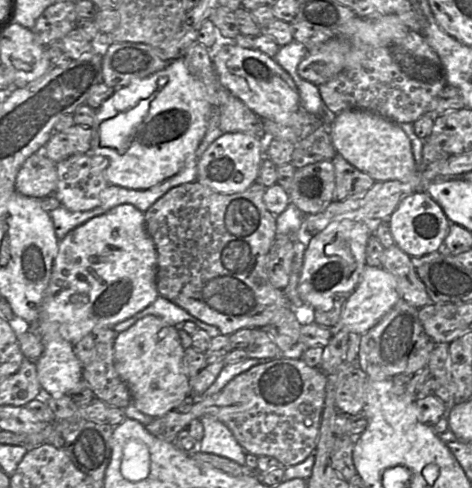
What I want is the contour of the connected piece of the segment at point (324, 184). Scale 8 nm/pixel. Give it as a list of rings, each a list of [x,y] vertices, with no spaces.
[[[332,161],[297,168],[288,190],[292,202],[304,215],[324,210],[334,201],[335,172]]]

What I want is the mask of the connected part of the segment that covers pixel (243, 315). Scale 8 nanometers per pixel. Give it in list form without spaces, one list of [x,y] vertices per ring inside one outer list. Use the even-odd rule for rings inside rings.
[[[194,181],[170,189],[145,212],[146,229],[157,250],[157,289],[159,295],[183,308],[200,321],[216,326],[223,335],[231,335],[244,328],[263,328],[270,323],[278,310],[290,308],[291,305],[283,290],[274,287],[268,276],[268,254],[277,237],[277,227],[276,216],[267,209],[264,203],[266,188],[268,187],[255,182],[243,192],[222,194],[201,184],[199,181]]]

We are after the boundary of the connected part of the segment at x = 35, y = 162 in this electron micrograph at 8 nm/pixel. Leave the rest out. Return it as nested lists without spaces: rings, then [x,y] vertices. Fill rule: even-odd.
[[[42,151],[29,156],[15,179],[15,191],[34,198],[54,196],[57,188],[56,163]]]

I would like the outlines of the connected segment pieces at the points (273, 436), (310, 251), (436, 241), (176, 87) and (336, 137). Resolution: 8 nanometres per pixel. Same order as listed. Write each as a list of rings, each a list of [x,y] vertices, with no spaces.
[[[279,353],[274,359],[237,375],[219,392],[197,396],[188,412],[171,410],[145,427],[153,436],[174,443],[177,434],[186,429],[193,419],[200,420],[204,415],[212,415],[230,429],[248,453],[258,457],[271,456],[283,467],[290,467],[303,462],[315,452],[326,383],[327,375],[321,369]]]
[[[343,219],[331,222],[322,231],[312,235],[304,253],[303,265],[298,282],[298,294],[303,303],[314,309],[328,311],[338,296],[348,296],[358,285],[366,265],[366,245],[371,234],[375,233],[377,223],[366,223]]]
[[[424,191],[412,193],[402,199],[387,222],[394,244],[410,257],[441,250],[450,225],[440,205]]]
[[[177,58],[163,70],[116,89],[101,104],[96,110],[91,127],[91,147],[86,153],[109,159],[105,178],[110,185],[128,189],[151,188],[176,174],[195,155],[208,128],[211,106],[205,84],[189,72],[184,58]]]
[[[350,110],[334,116],[328,130],[336,153],[375,182],[408,182],[417,174],[409,140],[397,123],[368,111]]]

